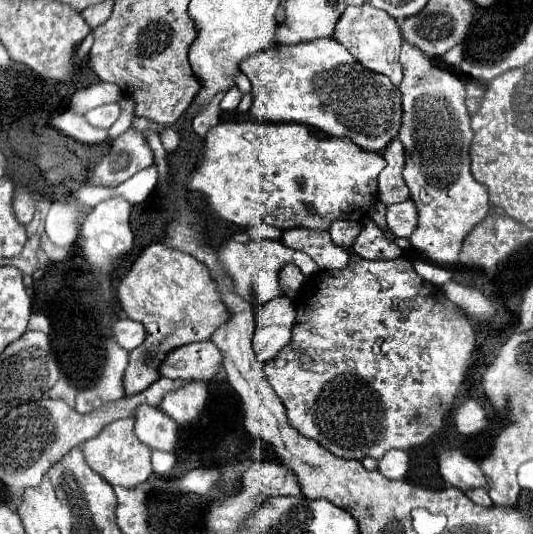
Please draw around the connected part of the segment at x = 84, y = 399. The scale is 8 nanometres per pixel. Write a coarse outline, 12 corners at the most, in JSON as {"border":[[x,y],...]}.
{"border":[[106,339],[98,381],[76,395],[76,411],[90,413],[124,397],[128,351]]}

